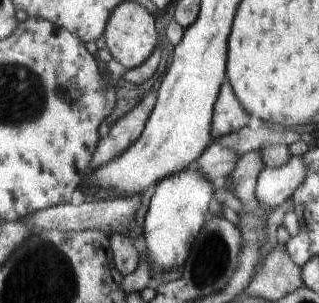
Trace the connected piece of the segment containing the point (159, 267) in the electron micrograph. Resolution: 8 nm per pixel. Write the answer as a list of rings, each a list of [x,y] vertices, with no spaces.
[[[198,160],[192,161],[186,171],[165,177],[155,185],[142,227],[144,245],[152,265],[150,279],[173,269],[179,270],[184,265],[193,241],[204,227],[206,215],[214,207],[214,192],[214,185],[204,179],[198,169]]]

